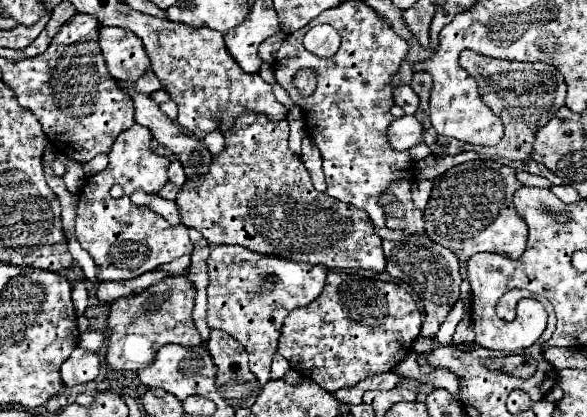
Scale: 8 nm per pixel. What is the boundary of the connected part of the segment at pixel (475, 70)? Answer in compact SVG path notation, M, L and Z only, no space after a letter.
M461 51L459 65L477 81L479 95L483 103L493 109L497 117L503 121L503 139L495 147L477 147L477 145L465 145L461 141L453 141L447 137L441 137L429 121L429 91L433 87L433 77L425 71L417 71L411 79L411 89L419 95L421 103L415 113L415 117L425 119L425 143L431 147L435 155L457 155L463 151L481 151L487 155L501 155L511 161L525 161L529 159L529 151L533 149L533 137L537 129L541 129L559 107L565 105L565 81L557 69L545 63L517 63L517 61L499 61L493 57L477 55L473 51Z

